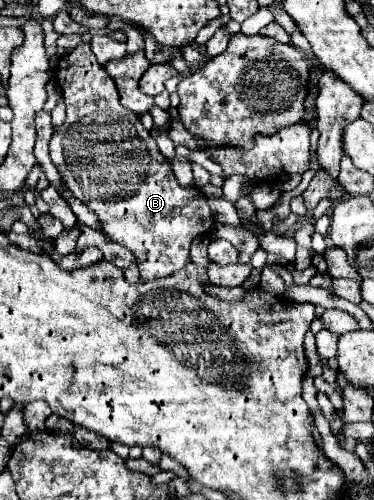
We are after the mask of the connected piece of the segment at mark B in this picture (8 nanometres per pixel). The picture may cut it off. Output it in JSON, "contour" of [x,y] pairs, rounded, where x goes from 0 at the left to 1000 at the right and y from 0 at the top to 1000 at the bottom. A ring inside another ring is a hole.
{"contour":[[[209,88],[160,116],[144,160],[176,204],[176,248],[139,268],[134,316],[187,384],[262,432],[283,472],[364,508],[374,564],[492,536],[513,480],[572,452],[545,384],[476,368],[417,280],[396,272],[364,228],[321,212],[299,156],[257,124],[235,88]]]}

